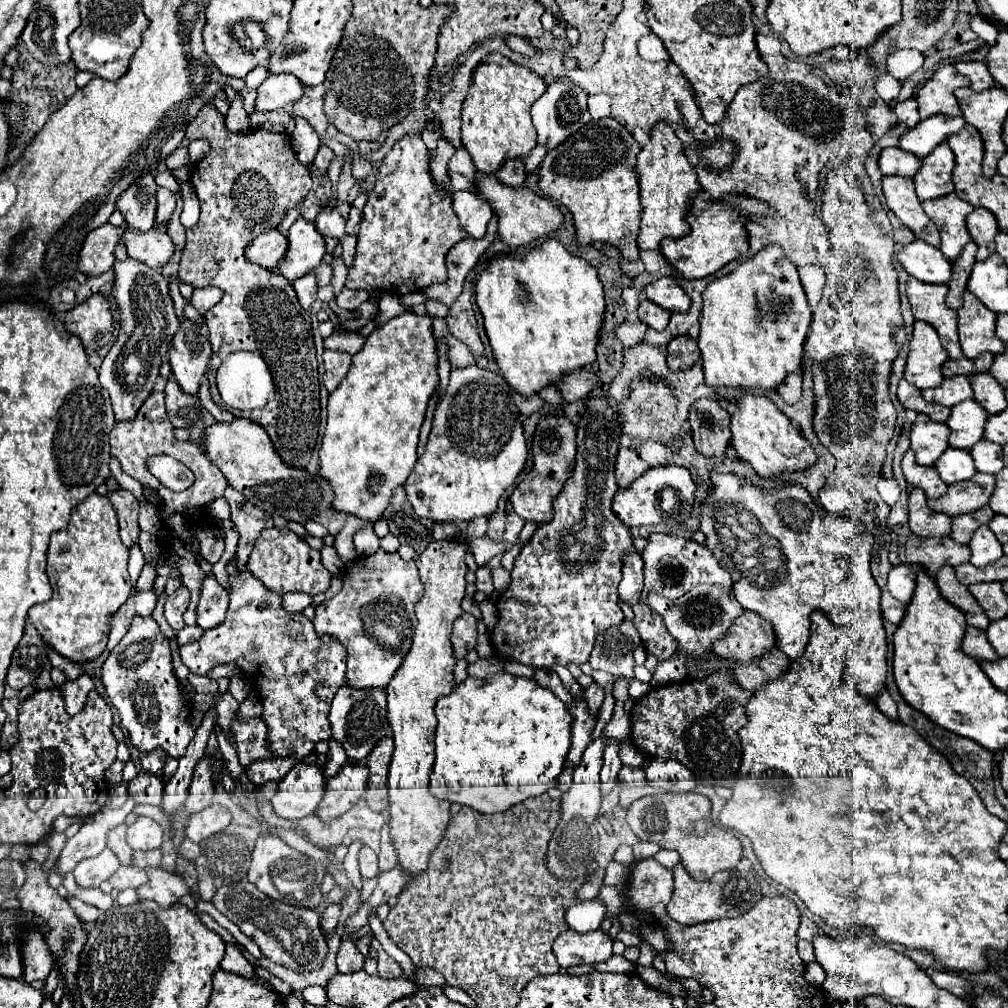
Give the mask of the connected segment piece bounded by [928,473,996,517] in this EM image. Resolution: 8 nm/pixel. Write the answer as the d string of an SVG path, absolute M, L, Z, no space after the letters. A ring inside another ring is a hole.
M976 473L968 481L960 481L948 487L948 491L940 499L928 499L928 507L938 513L946 513L950 517L958 517L970 511L980 509L990 501L994 491L994 475Z

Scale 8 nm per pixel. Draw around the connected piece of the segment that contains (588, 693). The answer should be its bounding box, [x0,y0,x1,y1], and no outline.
[584,683,606,713]

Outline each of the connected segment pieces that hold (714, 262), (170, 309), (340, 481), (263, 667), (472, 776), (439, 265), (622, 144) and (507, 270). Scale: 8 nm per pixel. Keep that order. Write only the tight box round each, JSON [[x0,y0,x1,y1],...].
[[660,195,772,279],[98,259,178,421],[320,313,438,555],[180,563,346,761],[430,673,572,813],[348,135,468,295],[538,117,642,261],[476,237,604,397]]

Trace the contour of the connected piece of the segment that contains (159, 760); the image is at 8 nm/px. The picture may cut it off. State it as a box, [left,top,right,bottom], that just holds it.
[140,751,166,777]

